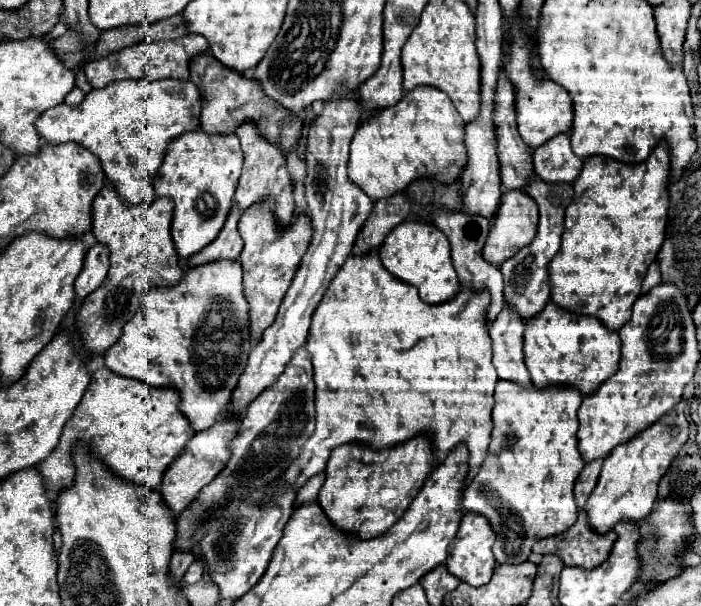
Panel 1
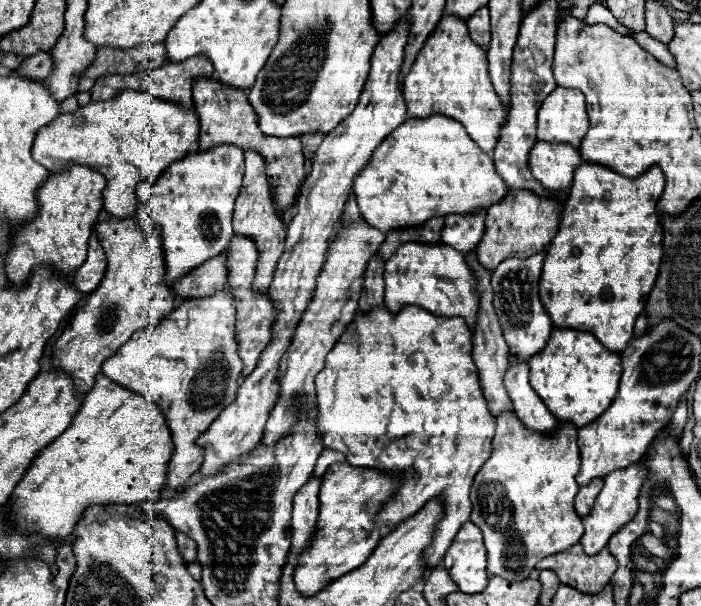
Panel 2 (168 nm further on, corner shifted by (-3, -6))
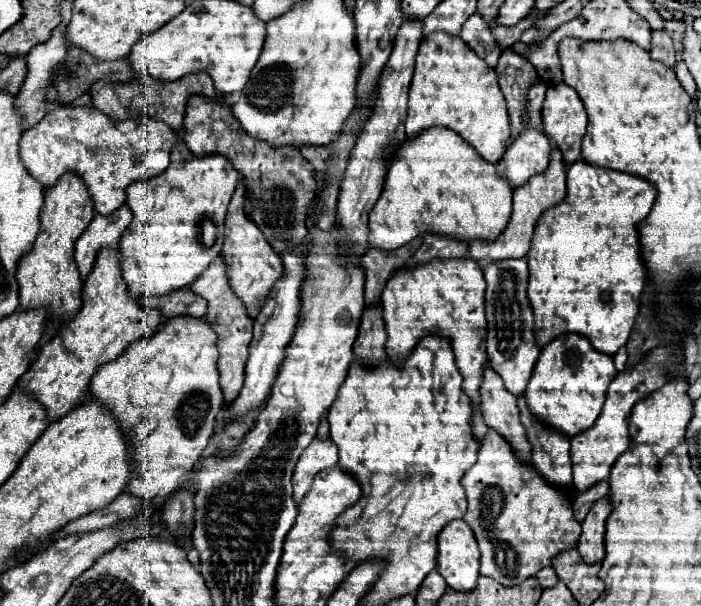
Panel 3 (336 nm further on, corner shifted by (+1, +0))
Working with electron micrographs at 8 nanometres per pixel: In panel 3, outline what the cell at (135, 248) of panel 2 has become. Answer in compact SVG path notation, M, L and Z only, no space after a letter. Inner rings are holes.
M101 250L91 274L85 278L83 286L83 308L79 314L61 326L59 334L41 348L37 360L19 378L17 388L41 406L45 406L49 422L57 422L87 398L87 386L91 376L101 364L119 358L127 346L139 338L151 336L161 324L161 314L157 310L143 310L137 298L129 296L127 286L121 278L119 250Z

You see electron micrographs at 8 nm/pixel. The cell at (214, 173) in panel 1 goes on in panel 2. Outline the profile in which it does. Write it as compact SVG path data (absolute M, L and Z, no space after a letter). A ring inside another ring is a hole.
M223 144L223 146L215 146L211 150L203 150L203 152L199 150L193 154L187 154L183 160L177 160L175 164L171 164L171 168L167 168L167 172L163 172L163 176L159 176L159 180L155 180L151 184L148 181L141 182L141 186L137 188L139 206L137 206L135 218L145 228L151 228L155 224L161 226L165 266L167 266L167 284L173 284L173 280L177 280L179 276L187 274L189 270L203 264L205 260L227 250L229 240L233 236L233 226L231 226L233 206L235 206L235 198L239 196L239 190L241 190L244 170L244 151L237 146Z

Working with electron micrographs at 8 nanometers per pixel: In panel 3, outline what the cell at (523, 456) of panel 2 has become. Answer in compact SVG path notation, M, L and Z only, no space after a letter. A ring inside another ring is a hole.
M489 430L485 436L479 458L475 466L463 476L463 488L467 492L469 510L463 516L463 520L471 526L475 540L479 544L481 552L481 568L479 572L483 576L489 576L501 586L519 586L523 580L535 576L545 566L551 566L553 556L557 556L563 550L571 550L577 546L581 536L581 524L573 518L571 510L571 498L551 486L545 478L541 478L533 468L527 468L515 460L511 446L503 436L499 436L495 430Z

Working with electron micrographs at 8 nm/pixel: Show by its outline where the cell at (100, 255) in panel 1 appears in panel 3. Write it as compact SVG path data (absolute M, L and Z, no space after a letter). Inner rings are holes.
M123 204L119 210L115 210L109 216L95 216L93 222L87 226L85 234L77 240L75 246L75 262L79 266L81 278L87 278L87 274L93 270L95 258L101 248L117 248L119 238L123 230L129 226L133 214L127 204Z

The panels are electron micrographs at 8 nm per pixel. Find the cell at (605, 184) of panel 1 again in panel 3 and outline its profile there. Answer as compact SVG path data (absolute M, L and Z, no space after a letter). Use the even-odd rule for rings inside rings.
M583 160L571 164L571 168L567 170L567 196L563 198L563 202L543 212L543 216L537 220L531 250L527 254L527 298L535 316L533 334L539 348L547 346L547 342L567 332L585 336L587 340L591 340L591 346L595 350L609 356L625 346L639 310L639 298L647 278L647 270L639 252L637 224L649 214L655 196L655 186L639 176L597 168Z

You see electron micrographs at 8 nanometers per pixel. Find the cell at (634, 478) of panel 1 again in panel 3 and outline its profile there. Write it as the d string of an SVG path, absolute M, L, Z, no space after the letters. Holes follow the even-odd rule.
M601 498L599 502L593 504L583 522L583 534L577 550L583 562L587 564L597 564L605 556L605 520L609 514L611 514L611 502L607 502L607 498Z

